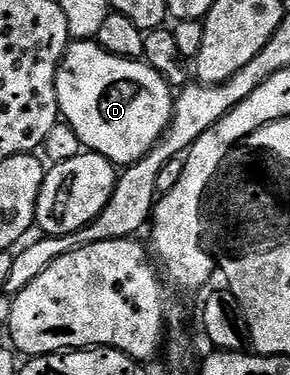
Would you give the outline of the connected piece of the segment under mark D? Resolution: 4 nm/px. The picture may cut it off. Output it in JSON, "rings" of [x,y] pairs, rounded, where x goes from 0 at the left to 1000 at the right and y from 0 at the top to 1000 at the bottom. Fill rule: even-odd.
{"rings":[[[262,107],[238,120],[193,195],[207,312],[269,363],[279,392],[348,411],[403,448],[455,443],[538,392],[593,331],[600,240],[524,176],[466,155],[410,155],[345,125],[328,107]]]}

